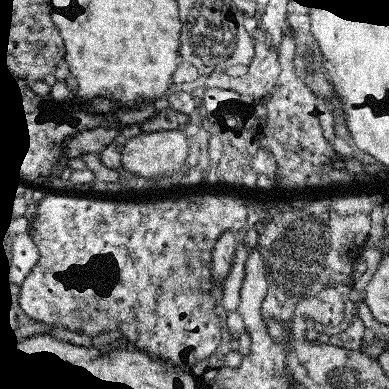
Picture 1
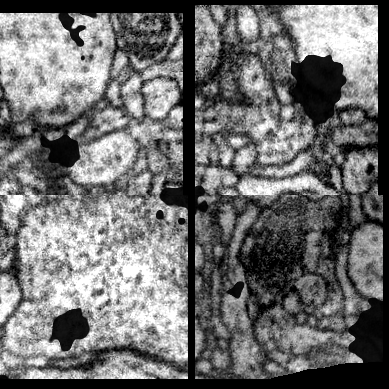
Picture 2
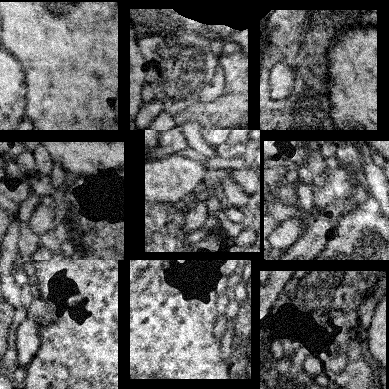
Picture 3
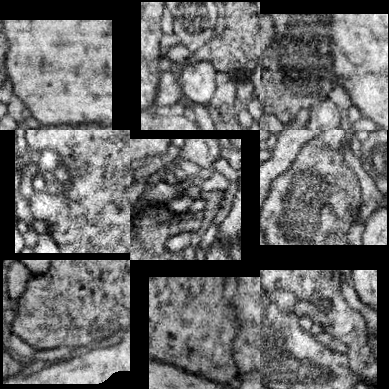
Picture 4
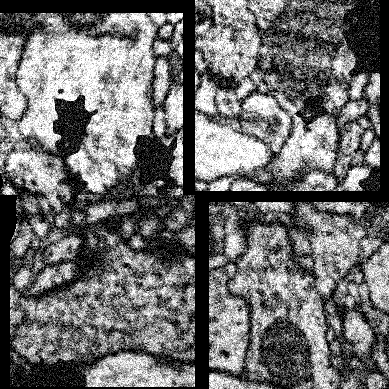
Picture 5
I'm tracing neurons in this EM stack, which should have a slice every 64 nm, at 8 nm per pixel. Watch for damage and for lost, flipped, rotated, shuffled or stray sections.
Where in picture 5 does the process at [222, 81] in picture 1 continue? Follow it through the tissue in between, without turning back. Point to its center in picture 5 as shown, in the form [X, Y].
[231, 47]

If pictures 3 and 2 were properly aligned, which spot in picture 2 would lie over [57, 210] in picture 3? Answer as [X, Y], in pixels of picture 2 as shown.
[18, 176]

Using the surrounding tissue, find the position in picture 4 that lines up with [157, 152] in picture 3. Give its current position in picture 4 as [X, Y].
[145, 106]

